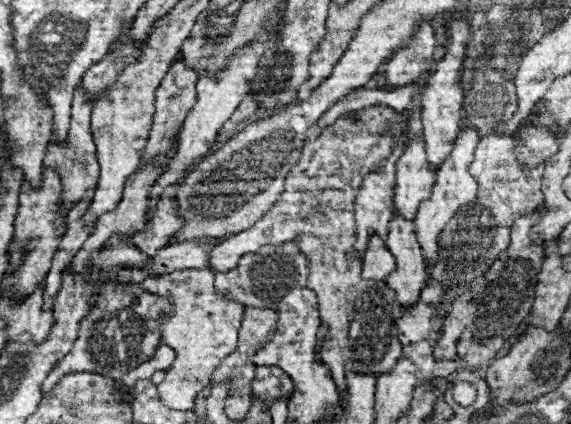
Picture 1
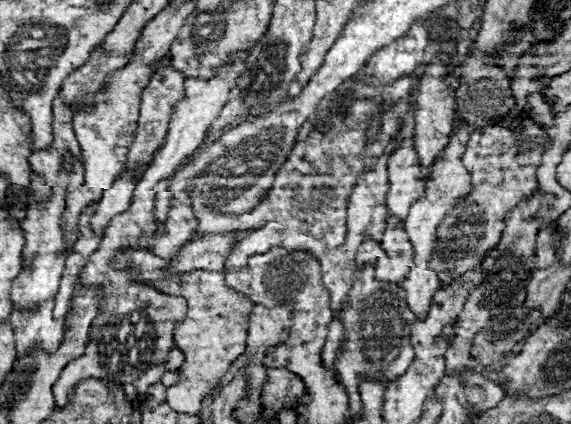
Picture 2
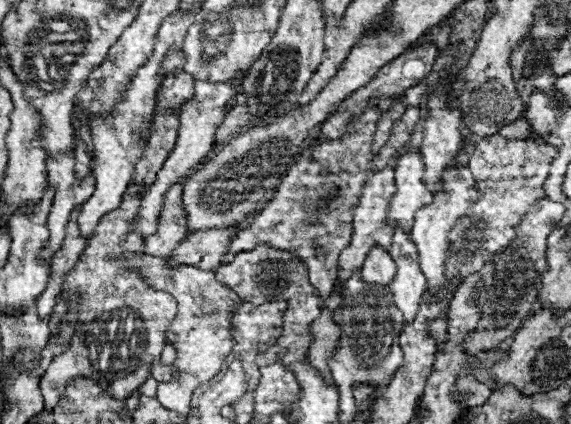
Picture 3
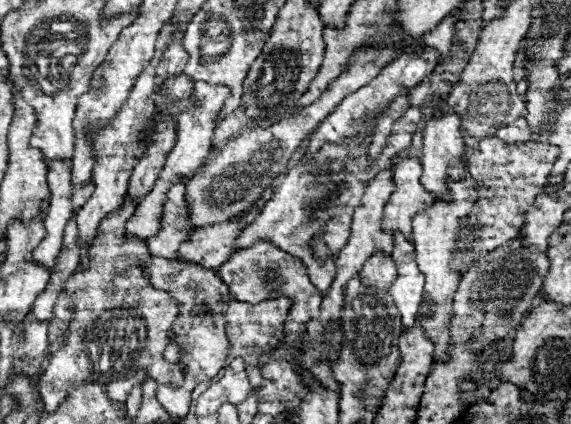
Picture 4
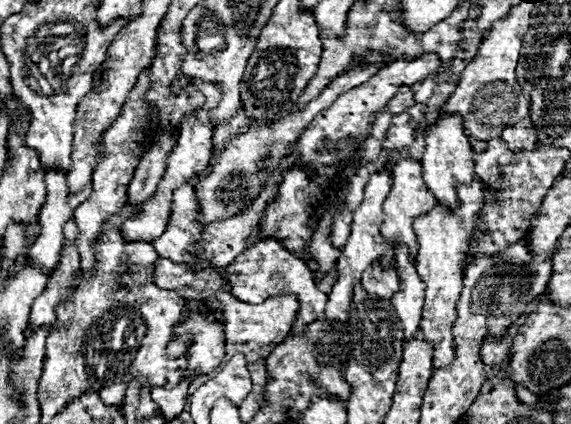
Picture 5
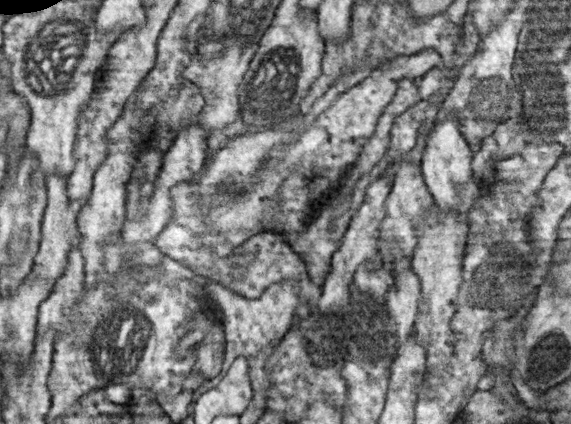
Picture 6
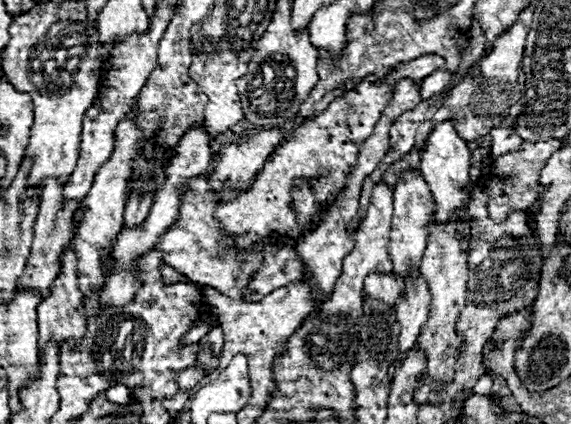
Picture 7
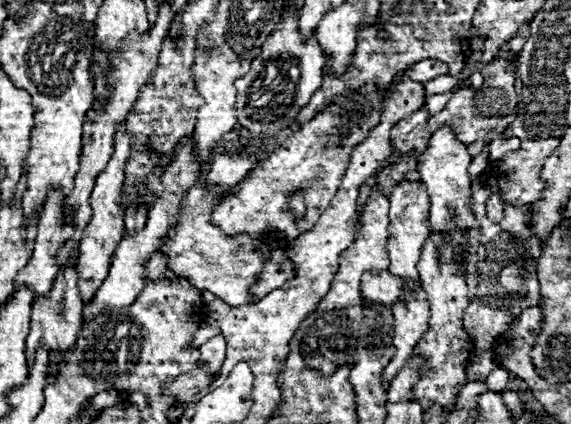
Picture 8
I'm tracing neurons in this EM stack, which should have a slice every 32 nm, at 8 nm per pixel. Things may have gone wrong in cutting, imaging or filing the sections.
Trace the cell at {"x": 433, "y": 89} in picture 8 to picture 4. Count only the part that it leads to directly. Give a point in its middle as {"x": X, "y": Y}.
{"x": 419, "y": 95}

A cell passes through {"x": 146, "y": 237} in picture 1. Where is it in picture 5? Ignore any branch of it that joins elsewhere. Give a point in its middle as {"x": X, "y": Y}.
{"x": 185, "y": 230}

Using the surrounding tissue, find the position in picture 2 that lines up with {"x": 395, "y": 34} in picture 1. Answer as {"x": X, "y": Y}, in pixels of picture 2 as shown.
{"x": 385, "y": 24}

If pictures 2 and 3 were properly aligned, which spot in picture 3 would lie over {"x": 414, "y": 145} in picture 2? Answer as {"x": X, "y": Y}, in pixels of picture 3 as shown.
{"x": 422, "y": 150}

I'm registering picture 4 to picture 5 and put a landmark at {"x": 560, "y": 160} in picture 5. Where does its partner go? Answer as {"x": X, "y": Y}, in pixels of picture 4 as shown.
{"x": 552, "y": 159}

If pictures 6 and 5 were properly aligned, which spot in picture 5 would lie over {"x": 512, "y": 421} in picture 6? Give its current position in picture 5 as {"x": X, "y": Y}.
{"x": 513, "y": 423}

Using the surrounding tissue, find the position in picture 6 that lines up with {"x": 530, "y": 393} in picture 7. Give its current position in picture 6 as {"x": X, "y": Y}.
{"x": 534, "y": 390}

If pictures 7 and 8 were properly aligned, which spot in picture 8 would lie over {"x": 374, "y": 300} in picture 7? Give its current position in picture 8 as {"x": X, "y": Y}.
{"x": 371, "y": 296}

